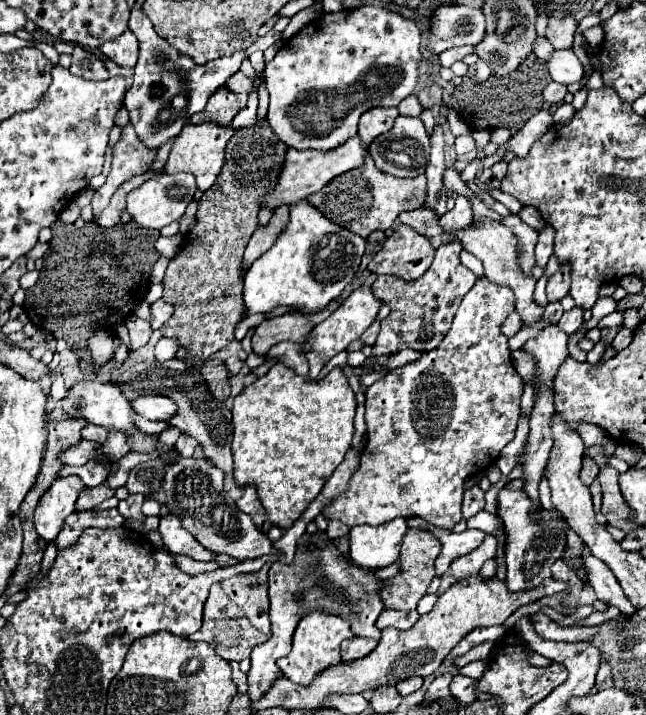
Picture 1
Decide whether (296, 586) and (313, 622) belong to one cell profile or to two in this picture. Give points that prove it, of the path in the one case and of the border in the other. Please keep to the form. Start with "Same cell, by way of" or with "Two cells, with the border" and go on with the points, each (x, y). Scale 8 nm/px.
Two cells, with the border (283, 676), (277, 662), (290, 654), (293, 634), (300, 619), (305, 614), (312, 611), (321, 611), (344, 618), (350, 623), (355, 636)

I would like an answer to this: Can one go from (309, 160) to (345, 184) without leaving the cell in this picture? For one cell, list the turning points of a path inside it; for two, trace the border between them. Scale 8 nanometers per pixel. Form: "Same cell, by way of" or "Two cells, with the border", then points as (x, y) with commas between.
Two cells, with the border (307, 199), (310, 195), (321, 191), (332, 179), (343, 175), (346, 171), (361, 167), (364, 159), (369, 154)

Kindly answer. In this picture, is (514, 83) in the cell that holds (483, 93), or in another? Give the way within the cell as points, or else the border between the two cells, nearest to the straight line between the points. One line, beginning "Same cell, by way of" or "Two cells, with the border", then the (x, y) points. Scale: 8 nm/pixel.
Same cell, by way of (508, 94)

